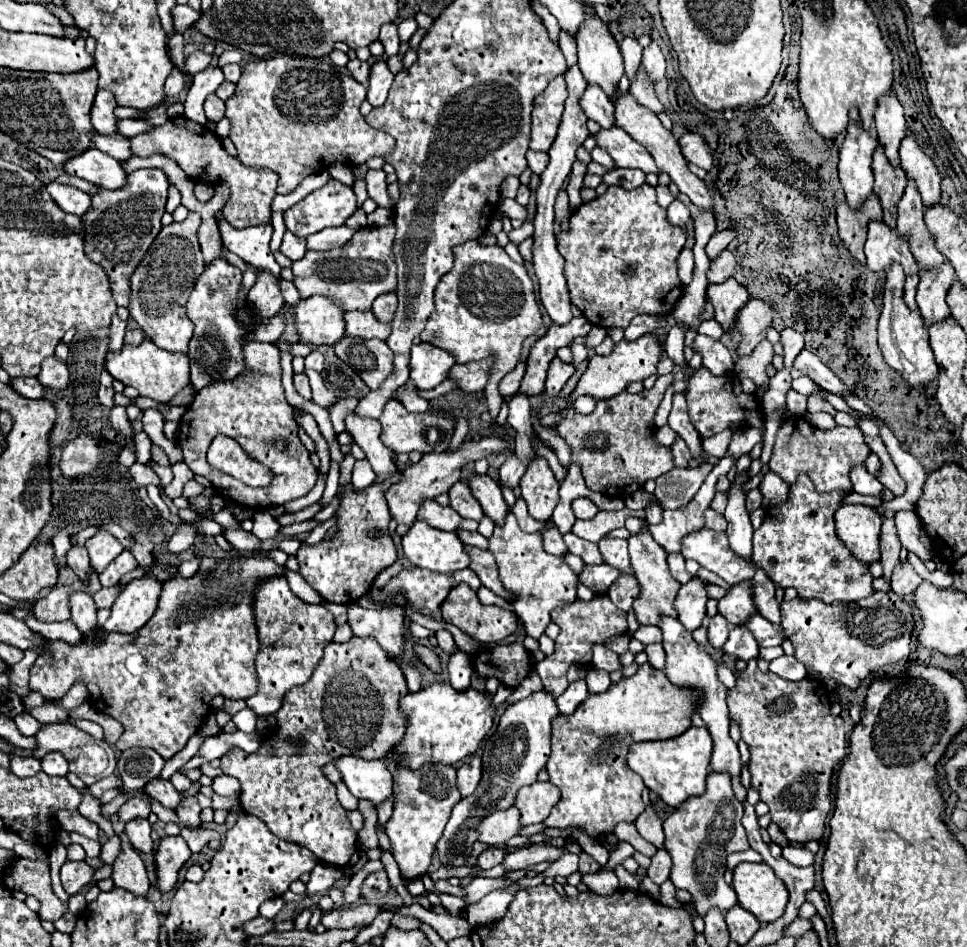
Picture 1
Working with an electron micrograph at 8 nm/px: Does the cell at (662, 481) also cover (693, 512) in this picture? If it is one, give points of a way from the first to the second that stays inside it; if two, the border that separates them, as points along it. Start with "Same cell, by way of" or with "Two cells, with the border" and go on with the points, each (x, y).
Two cells, with the border (664, 510), (676, 510), (677, 508), (685, 507), (693, 499), (693, 496), (703, 485), (703, 482), (706, 481), (709, 472), (714, 467)

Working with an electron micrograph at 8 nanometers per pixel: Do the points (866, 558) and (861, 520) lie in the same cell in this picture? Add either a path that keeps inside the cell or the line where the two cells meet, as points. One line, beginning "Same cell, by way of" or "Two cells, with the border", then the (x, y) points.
Same cell, by way of (865, 554)

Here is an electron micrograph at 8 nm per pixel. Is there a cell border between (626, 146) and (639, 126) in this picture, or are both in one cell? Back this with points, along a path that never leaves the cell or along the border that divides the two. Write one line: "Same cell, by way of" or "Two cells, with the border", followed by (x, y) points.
Two cells, with the border (616, 127), (623, 128), (639, 144), (645, 146), (649, 154), (655, 159), (660, 173)

